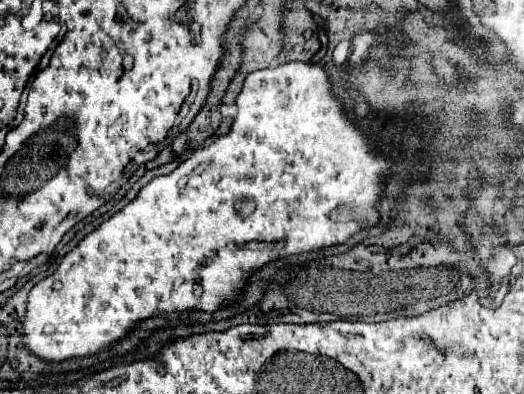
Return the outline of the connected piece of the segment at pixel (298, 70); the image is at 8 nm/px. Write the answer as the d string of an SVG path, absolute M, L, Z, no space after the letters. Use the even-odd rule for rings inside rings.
M281 63L281 65L273 65L273 67L267 67L267 69L261 69L261 71L253 71L253 73L247 75L247 79L243 83L243 89L241 89L241 93L237 97L237 107L239 107L239 113L237 113L237 117L233 121L233 129L227 135L217 137L209 147L205 147L201 151L195 151L189 159L185 159L169 175L161 175L161 177L151 179L137 193L137 197L131 203L127 203L111 219L103 221L95 231L85 235L77 243L77 247L73 251L69 251L61 259L61 265L59 265L59 269L53 275L45 277L43 281L39 281L31 289L29 301L27 301L27 315L23 319L23 335L25 335L23 343L29 347L31 353L35 353L37 357L47 359L47 361L63 361L63 359L71 359L71 357L83 357L83 355L91 355L91 353L97 353L101 349L111 347L129 329L133 329L133 323L139 321L139 319L153 317L157 313L187 311L187 309L217 311L227 301L237 299L241 289L243 289L243 285L245 285L245 279L249 277L249 273L253 269L265 265L267 261L271 261L275 257L315 251L319 247L329 247L329 245L335 245L335 243L345 243L361 227L369 227L369 225L379 221L379 213L377 213L375 205L377 205L377 199L381 195L381 181L383 181L383 177L389 175L391 163L387 159L383 159L383 157L373 155L373 143L367 139L367 135L359 133L351 123L347 123L343 119L341 105L331 95L331 85L327 81L327 73L321 67L305 65L305 63ZM243 199L255 201L255 211L251 215L247 215L247 217L241 217L241 213L235 209L235 203L239 203ZM247 241L257 241L257 243L265 243L265 245L283 241L285 247L279 247L279 249L271 249L271 247L245 249L245 247L241 247Z

